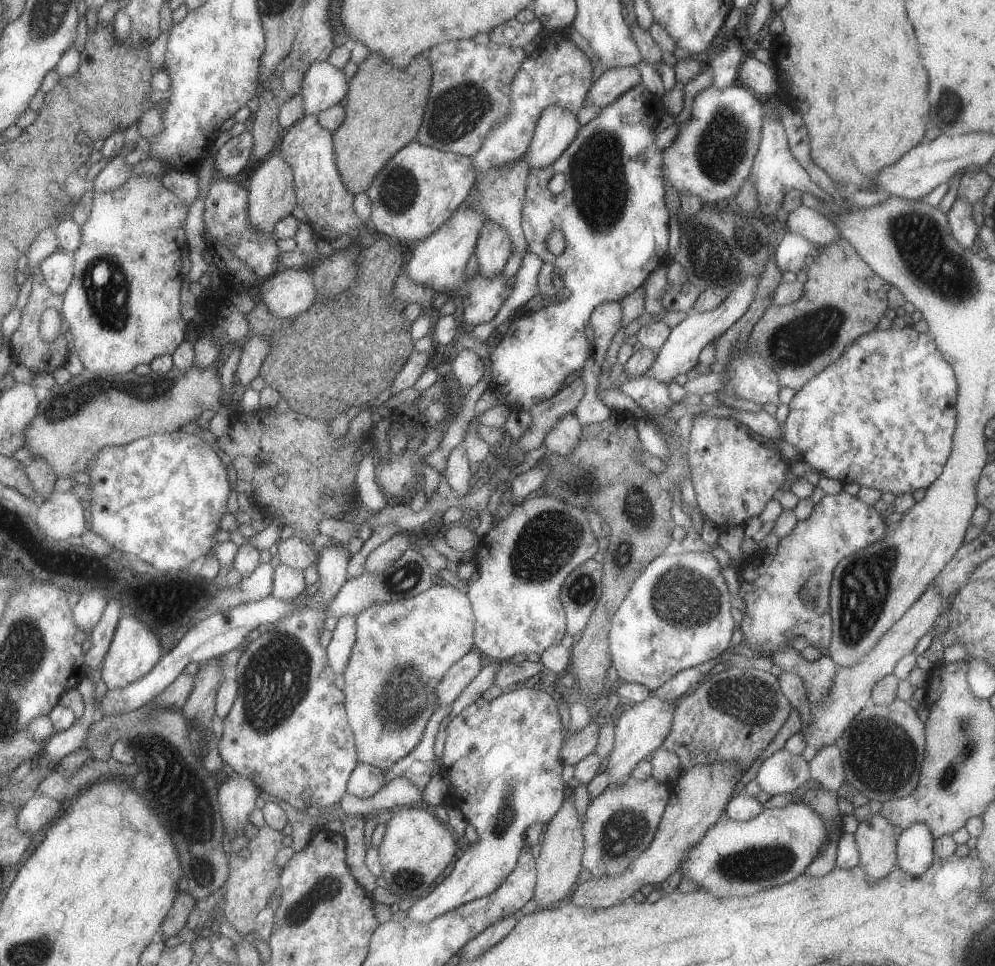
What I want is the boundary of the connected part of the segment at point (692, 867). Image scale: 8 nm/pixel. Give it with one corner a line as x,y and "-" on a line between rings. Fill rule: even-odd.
794,800
781,809
764,809
757,817
747,821
732,820
725,812
719,821
703,834
698,844
690,847
679,867
683,878
690,879
698,889
710,891
710,894
721,899
730,896
744,898
796,880
804,874
821,848
828,845
826,842
832,842
832,839
827,838
827,828
821,816
801,800

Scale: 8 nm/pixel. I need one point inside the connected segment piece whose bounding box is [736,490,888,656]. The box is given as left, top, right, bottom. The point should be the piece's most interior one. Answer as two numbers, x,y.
841,524

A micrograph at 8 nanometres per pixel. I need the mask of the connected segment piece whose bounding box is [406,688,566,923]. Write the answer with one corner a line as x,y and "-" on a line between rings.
518,688
493,699
477,698
471,705
451,716
445,749
441,756
440,775
450,783
448,804
457,807
477,831
478,839
456,862
455,869
426,898
407,910
406,915
417,923
431,920
494,892
508,878
526,846
527,830
536,823
548,824
560,810
565,799
566,783
562,779
564,764
560,758
562,721
558,711
559,698
539,689

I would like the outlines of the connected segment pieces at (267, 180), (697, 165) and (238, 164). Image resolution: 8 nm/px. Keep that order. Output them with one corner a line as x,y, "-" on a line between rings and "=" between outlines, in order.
281,154
270,156
259,168
255,168
248,186
247,213
250,226
260,233
273,234
276,223
285,216
292,215
297,205
296,191
294,191
294,177
292,169
281,157
=
732,84
719,89
710,85
699,91
692,102
690,119
678,125
676,138
661,152
665,184
670,182
680,195
698,196
703,206
734,200
751,175
766,110
763,100
745,86
=
246,131
230,138
213,156
215,158
216,177
226,178
227,176
240,174
250,162
253,142
253,134

